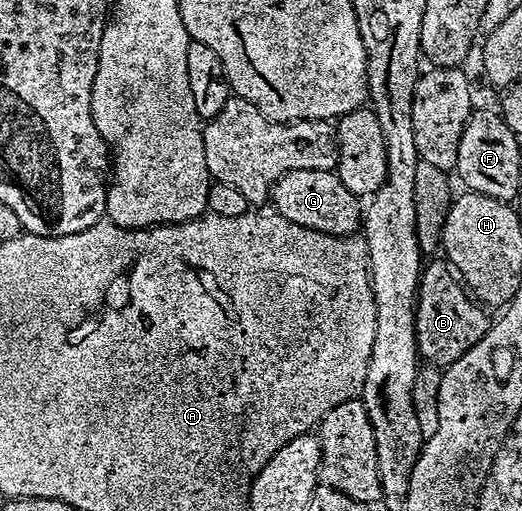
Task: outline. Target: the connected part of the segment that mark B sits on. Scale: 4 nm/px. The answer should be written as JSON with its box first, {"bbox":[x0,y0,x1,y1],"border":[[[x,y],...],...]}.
{"bbox":[414,258,492,363],"border":[[[445,258],[434,259],[431,263],[429,260],[422,273],[414,308],[414,335],[418,339],[419,356],[430,363],[455,363],[490,332],[492,319],[486,316],[485,310],[481,302],[472,298]]]}

